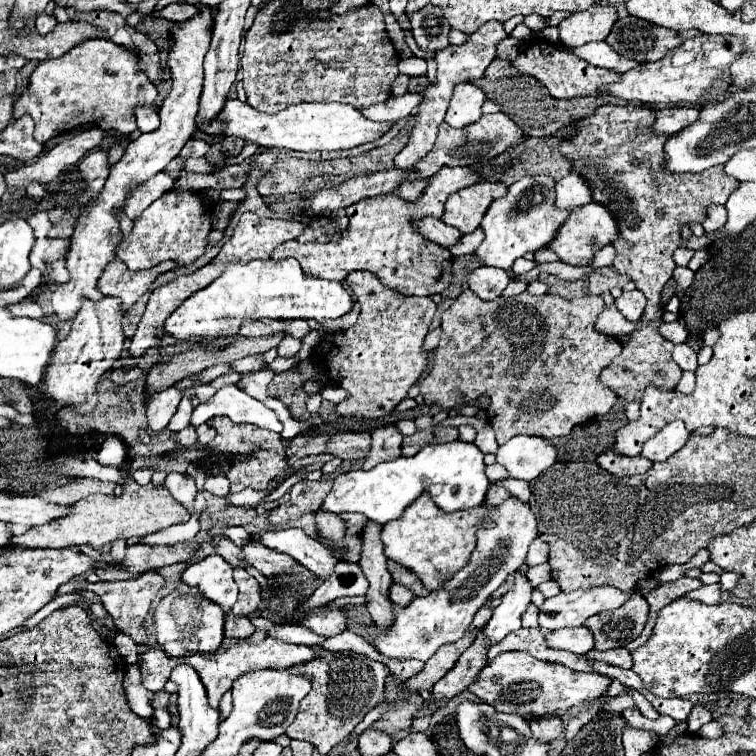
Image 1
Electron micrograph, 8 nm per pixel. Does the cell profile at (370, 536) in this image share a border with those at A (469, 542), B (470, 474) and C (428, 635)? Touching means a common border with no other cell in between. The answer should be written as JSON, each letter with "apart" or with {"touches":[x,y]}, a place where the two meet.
{"A":{"touches":[382,543]},"B":{"touches":[375,521]},"C":{"touches":[390,624]}}

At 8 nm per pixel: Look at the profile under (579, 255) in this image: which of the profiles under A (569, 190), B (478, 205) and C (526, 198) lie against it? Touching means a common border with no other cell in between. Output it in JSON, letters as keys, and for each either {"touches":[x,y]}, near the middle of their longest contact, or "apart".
{"A":{"touches":[580,206]},"B":"apart","C":{"touches":[559,229]}}

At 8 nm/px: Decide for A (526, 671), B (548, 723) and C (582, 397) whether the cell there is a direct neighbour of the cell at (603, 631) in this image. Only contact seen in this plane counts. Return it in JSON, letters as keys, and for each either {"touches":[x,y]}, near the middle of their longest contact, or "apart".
{"A":"apart","B":"apart","C":"apart"}

